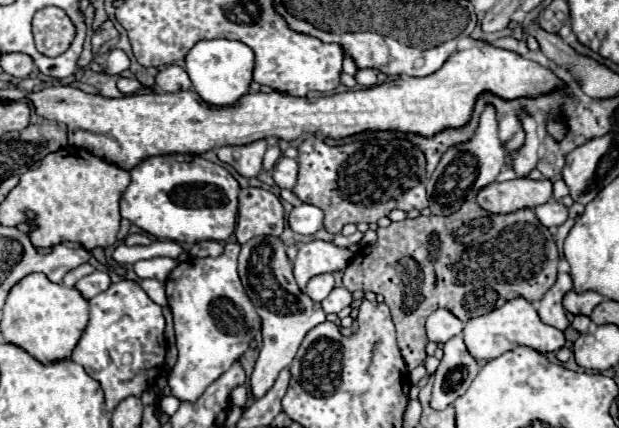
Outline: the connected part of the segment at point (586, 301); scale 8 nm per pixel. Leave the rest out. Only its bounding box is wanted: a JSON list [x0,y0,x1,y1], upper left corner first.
[563,289,603,315]

